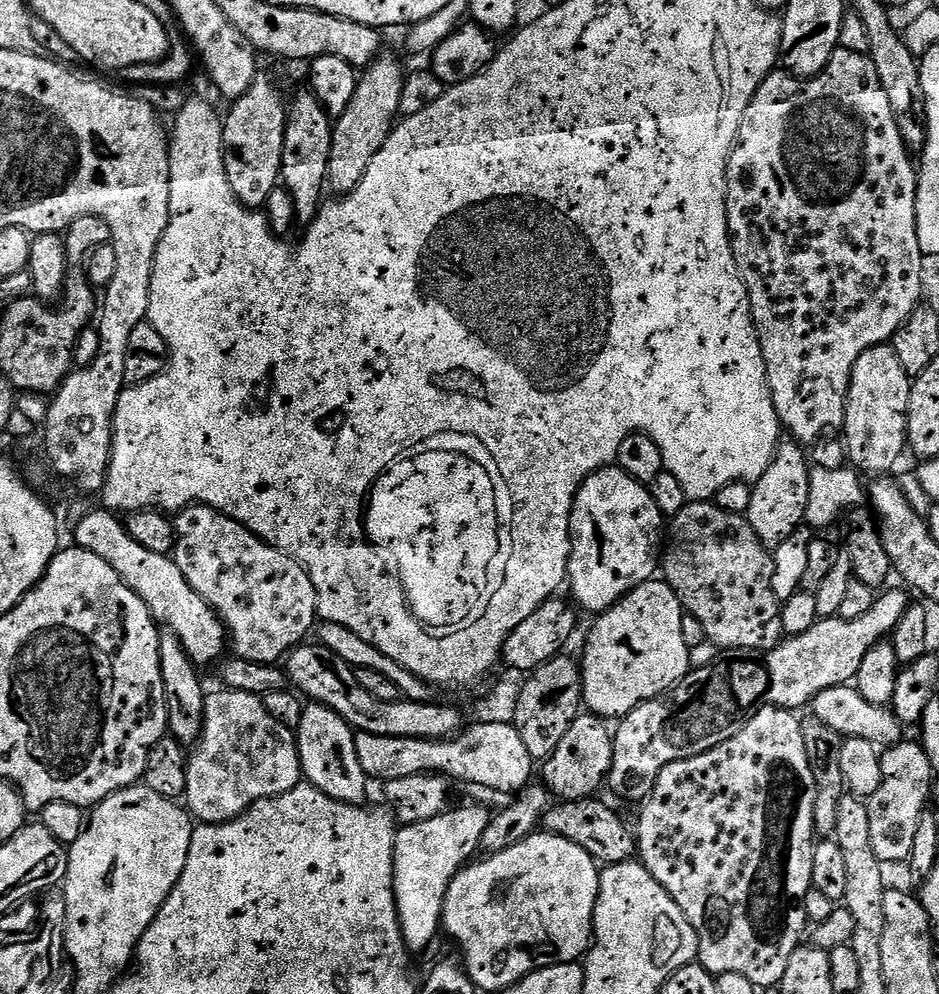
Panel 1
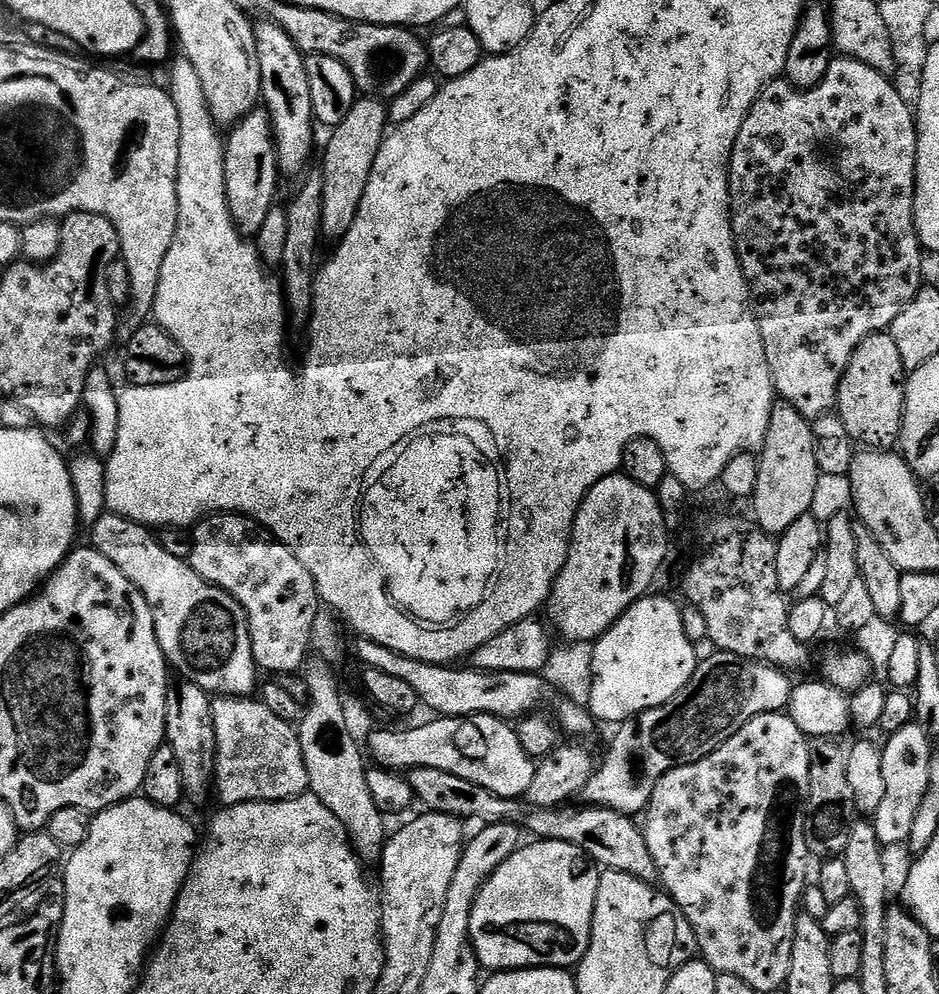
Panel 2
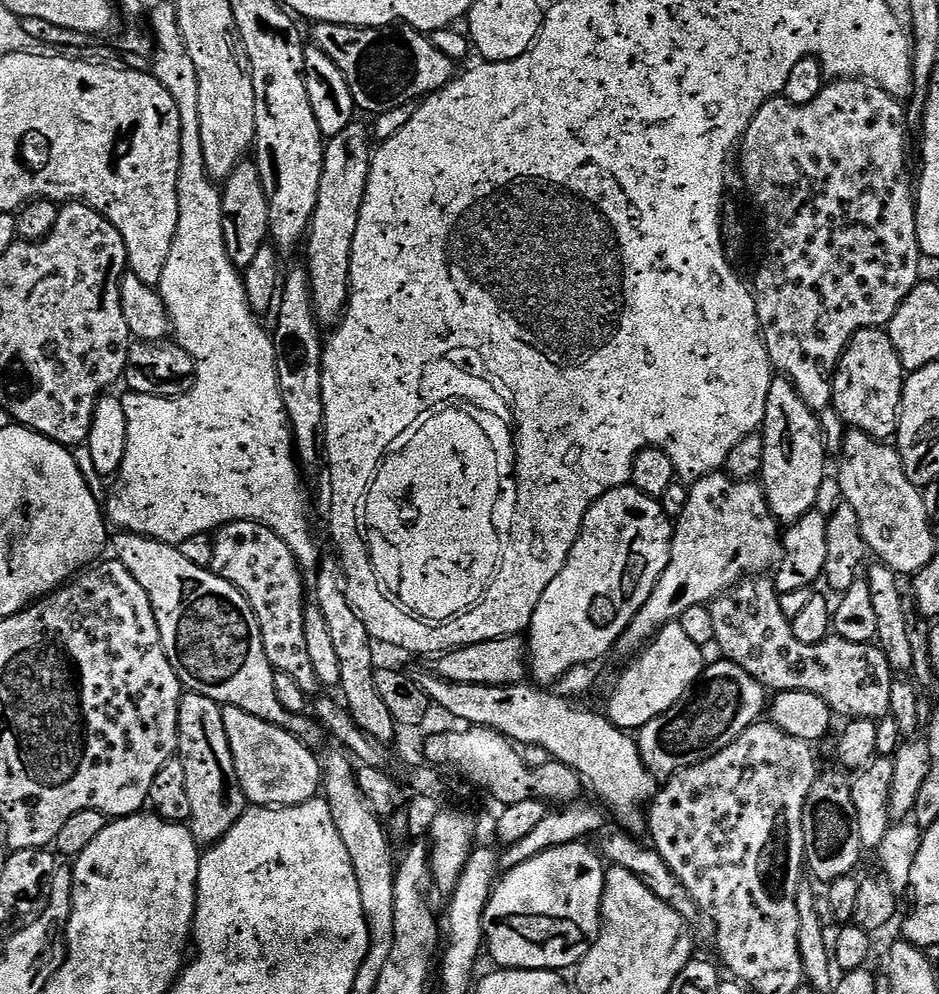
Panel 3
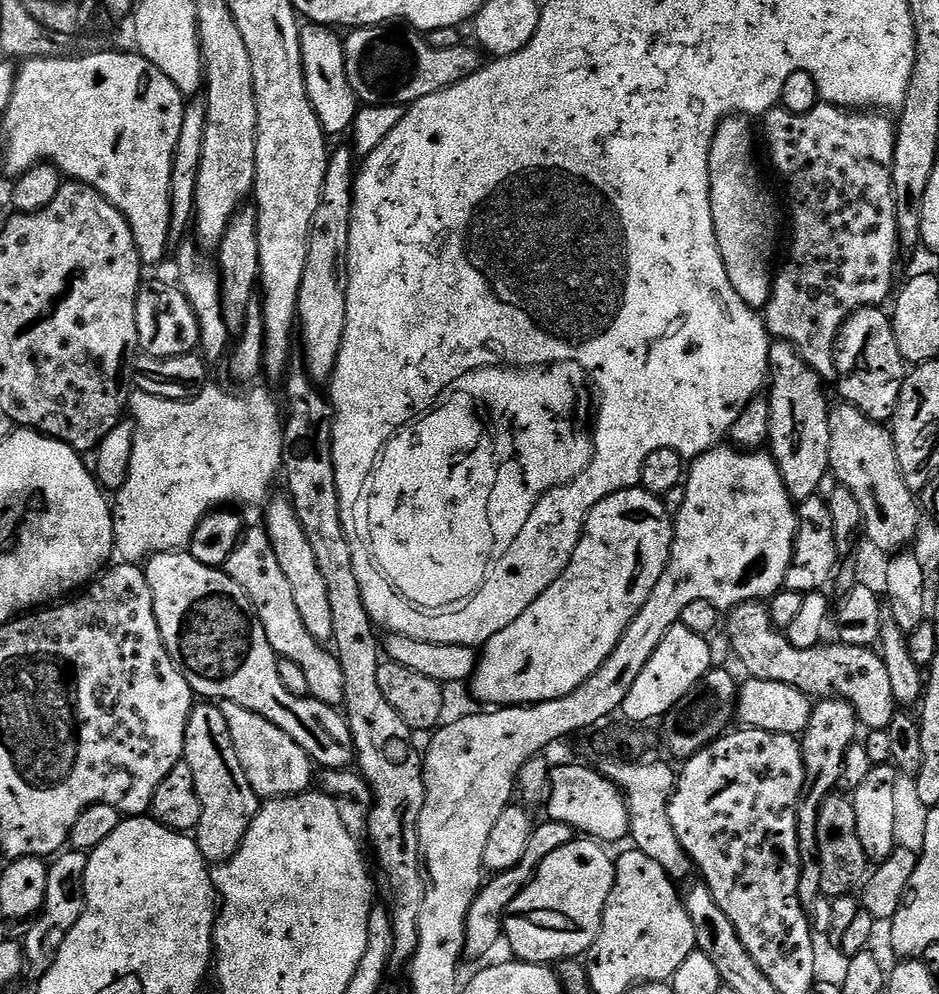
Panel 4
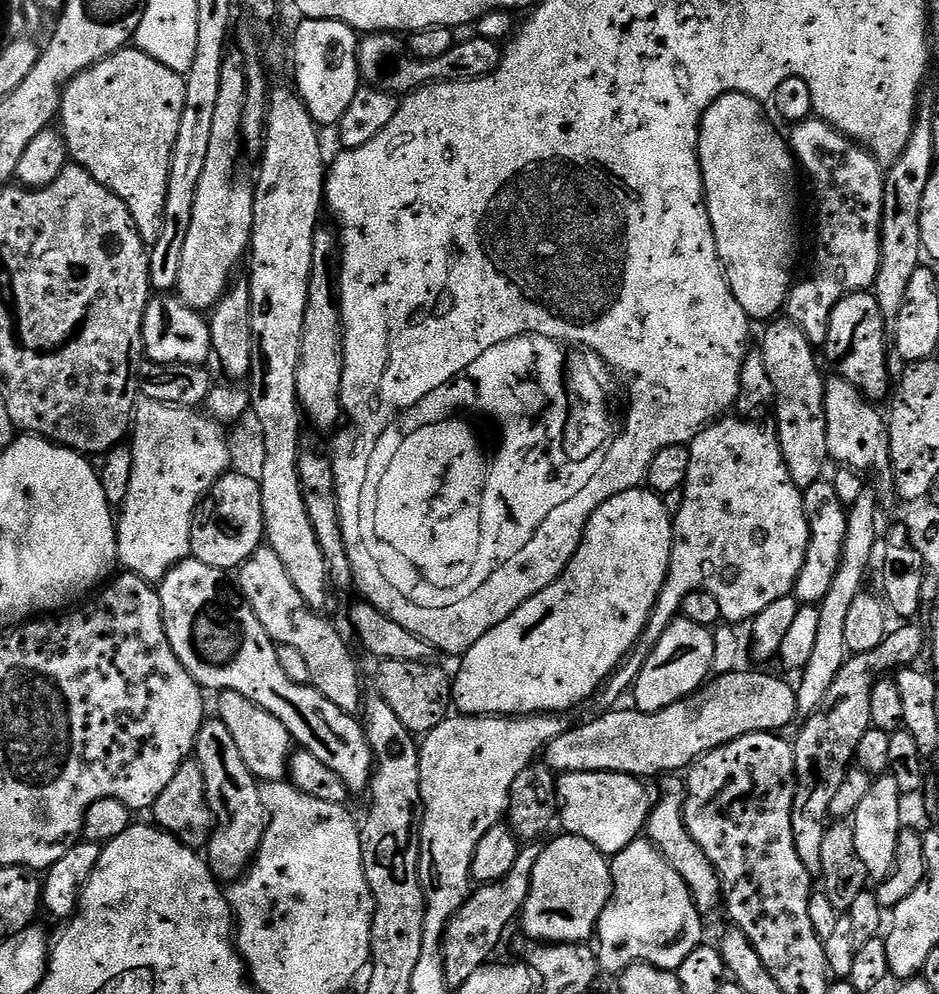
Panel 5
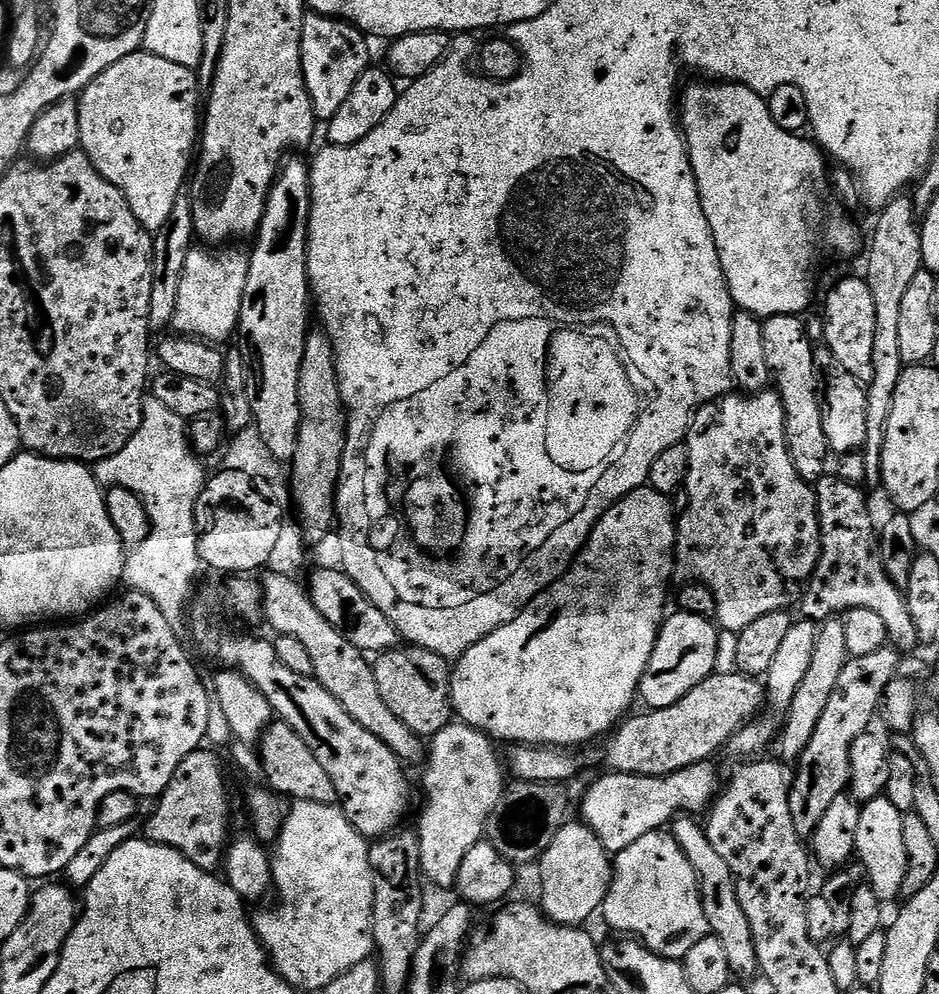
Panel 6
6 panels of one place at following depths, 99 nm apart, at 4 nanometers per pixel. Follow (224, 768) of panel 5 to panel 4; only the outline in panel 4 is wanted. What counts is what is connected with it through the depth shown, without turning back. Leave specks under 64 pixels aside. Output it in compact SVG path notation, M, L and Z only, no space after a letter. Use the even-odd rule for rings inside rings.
M200 702L193 707L186 722L183 763L188 764L190 774L194 774L194 790L200 803L200 821L194 829L198 850L209 865L225 864L230 858L234 858L234 854L242 846L242 838L246 830L250 830L252 819L258 814L262 800L246 779L246 770L242 770L242 762L238 762L238 750L234 750L234 742L230 738L230 726L226 726L226 718L222 718L222 710L215 703Z

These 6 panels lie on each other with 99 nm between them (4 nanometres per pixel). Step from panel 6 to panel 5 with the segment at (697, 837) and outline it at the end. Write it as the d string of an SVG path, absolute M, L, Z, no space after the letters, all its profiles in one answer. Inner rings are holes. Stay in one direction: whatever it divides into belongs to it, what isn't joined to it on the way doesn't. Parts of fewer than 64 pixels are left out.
M668 778L664 782L664 793L661 794L660 800L658 796L658 799L653 803L652 811L648 814L647 839L651 840L652 845L668 859L670 866L674 866L674 870L678 870L682 882L690 890L696 909L701 914L721 911L722 893L718 874L714 870L710 858L706 858L706 850L702 850L702 846L698 846L698 842L694 842L694 838L690 838L690 830L686 830L686 822L684 821L685 781L680 778Z

